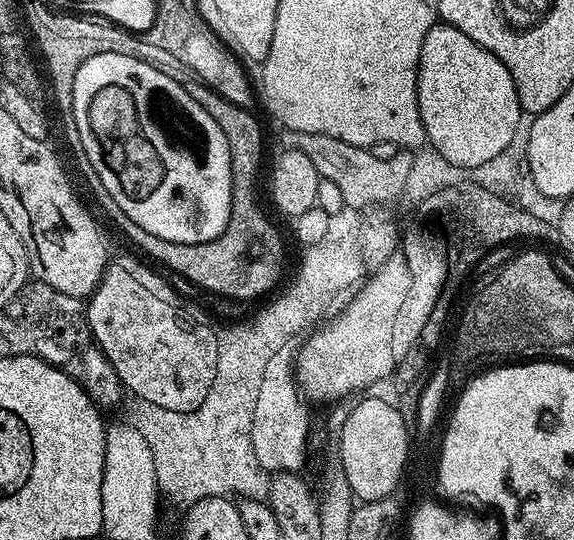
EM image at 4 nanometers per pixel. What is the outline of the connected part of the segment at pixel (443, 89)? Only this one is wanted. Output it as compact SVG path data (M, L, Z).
M436 23L429 35L425 35L425 43L421 45L417 71L417 107L419 118L425 127L426 144L442 155L449 164L464 171L481 167L481 163L489 163L489 159L508 149L520 132L519 120L524 120L525 117L519 106L513 75L509 75L509 67L505 67L505 63L501 63L497 55L473 43L473 39L465 35L465 31L457 31L457 27L446 23Z

